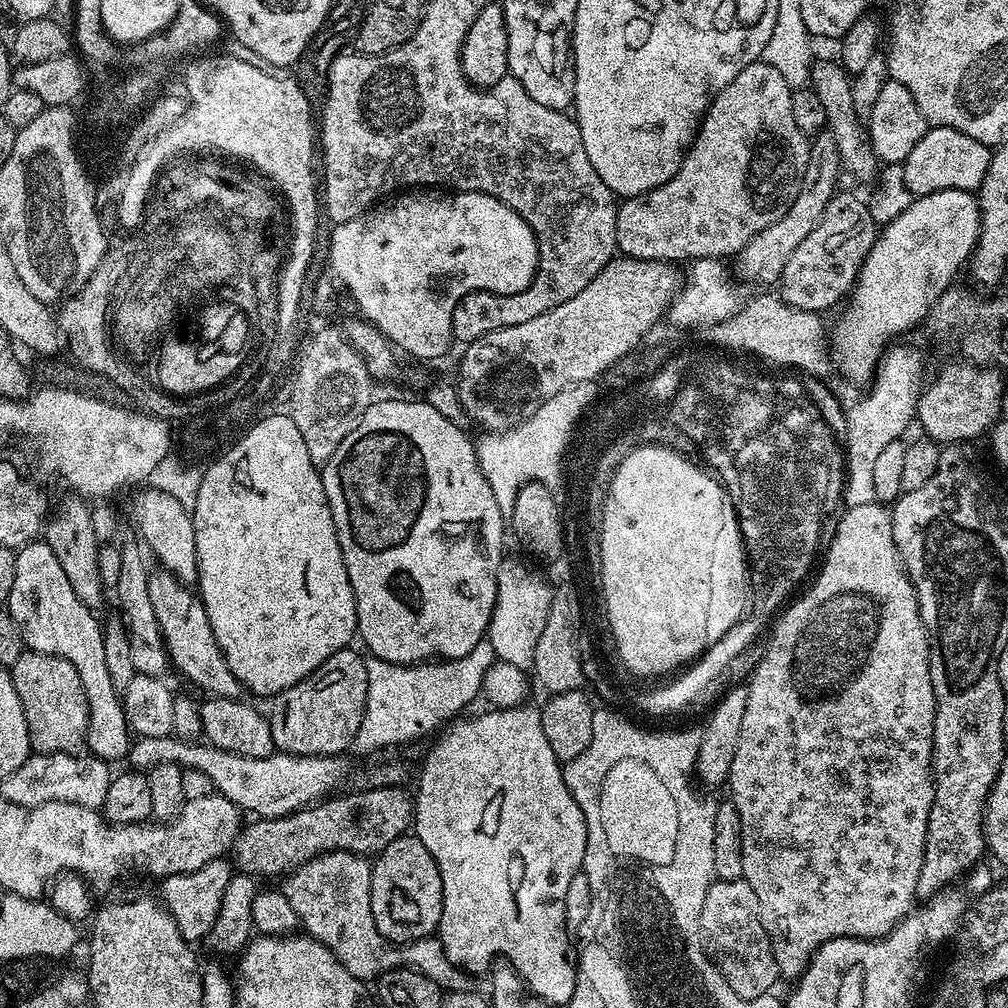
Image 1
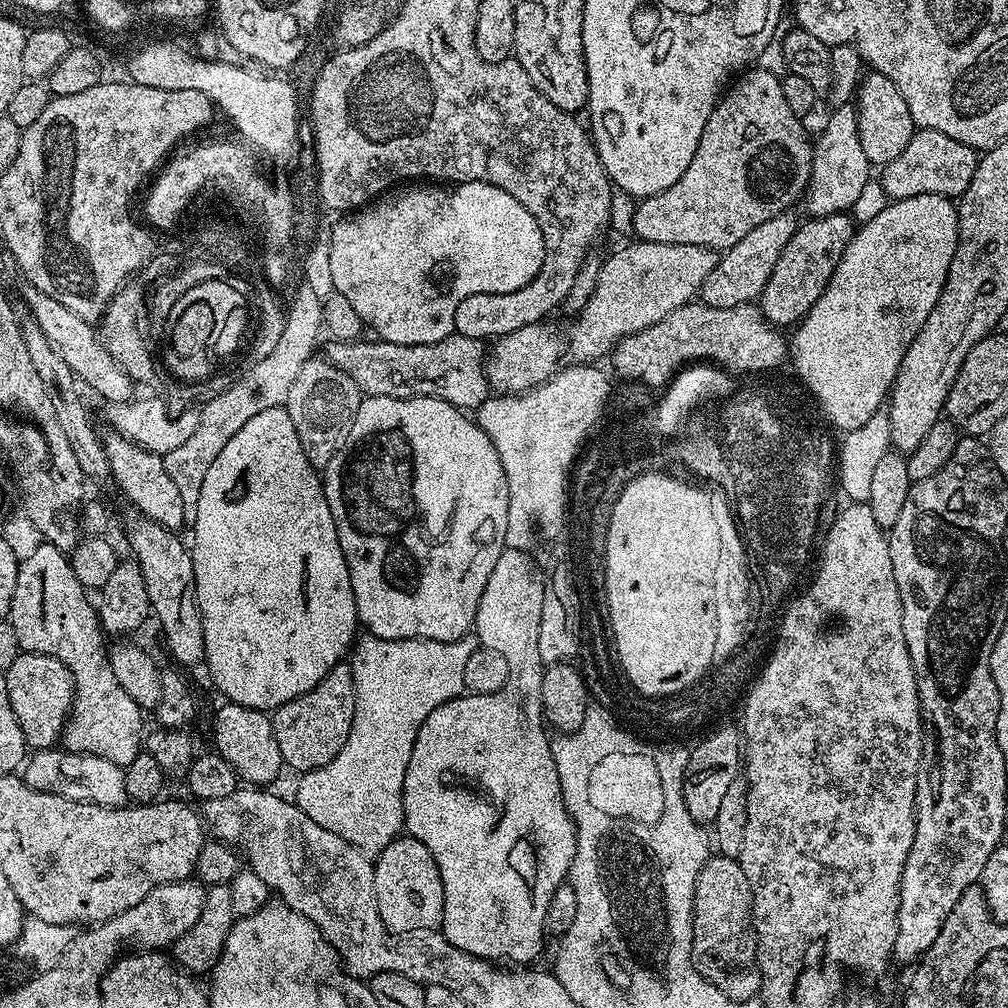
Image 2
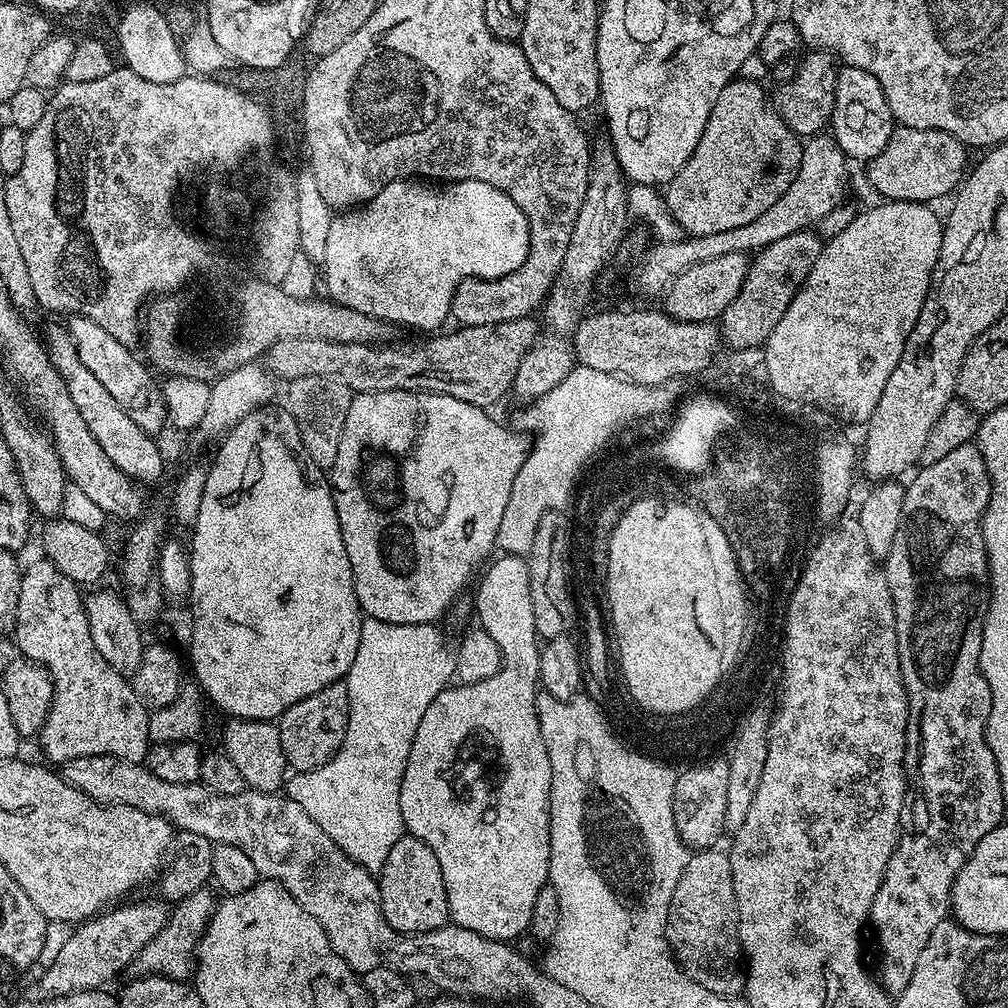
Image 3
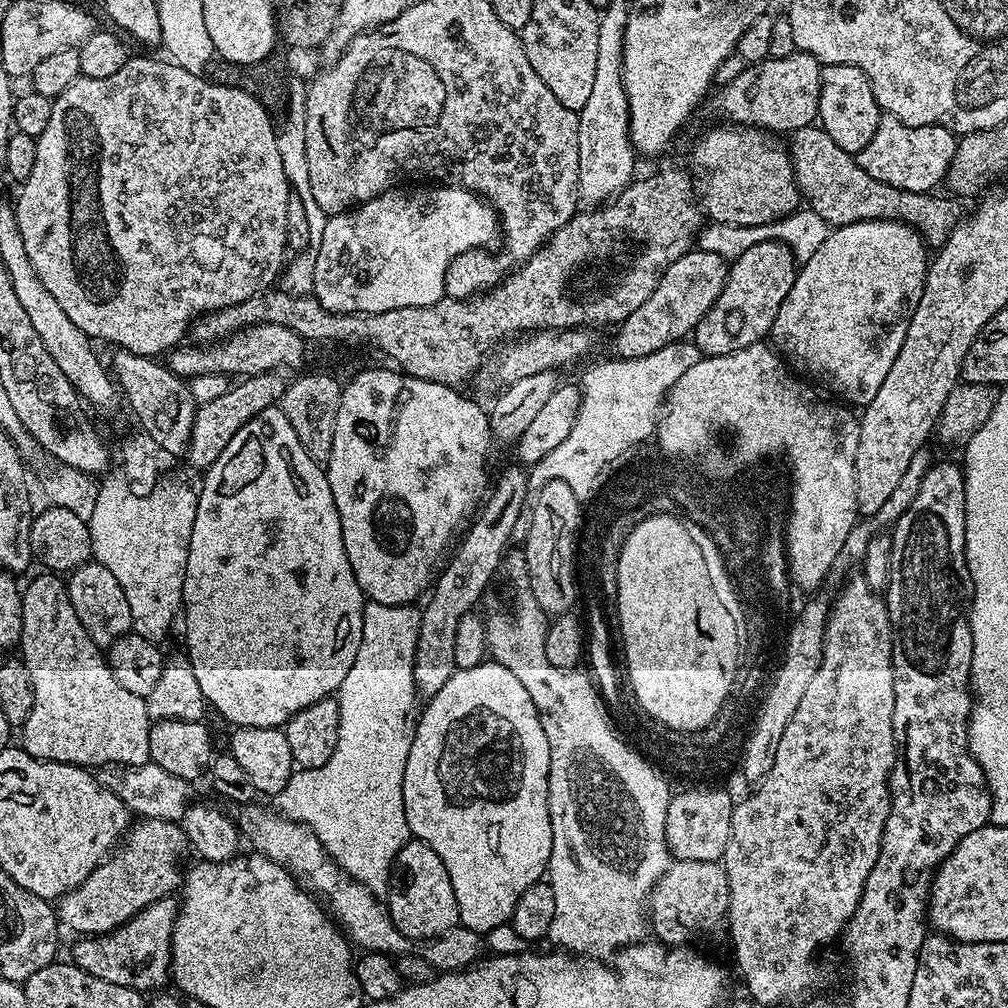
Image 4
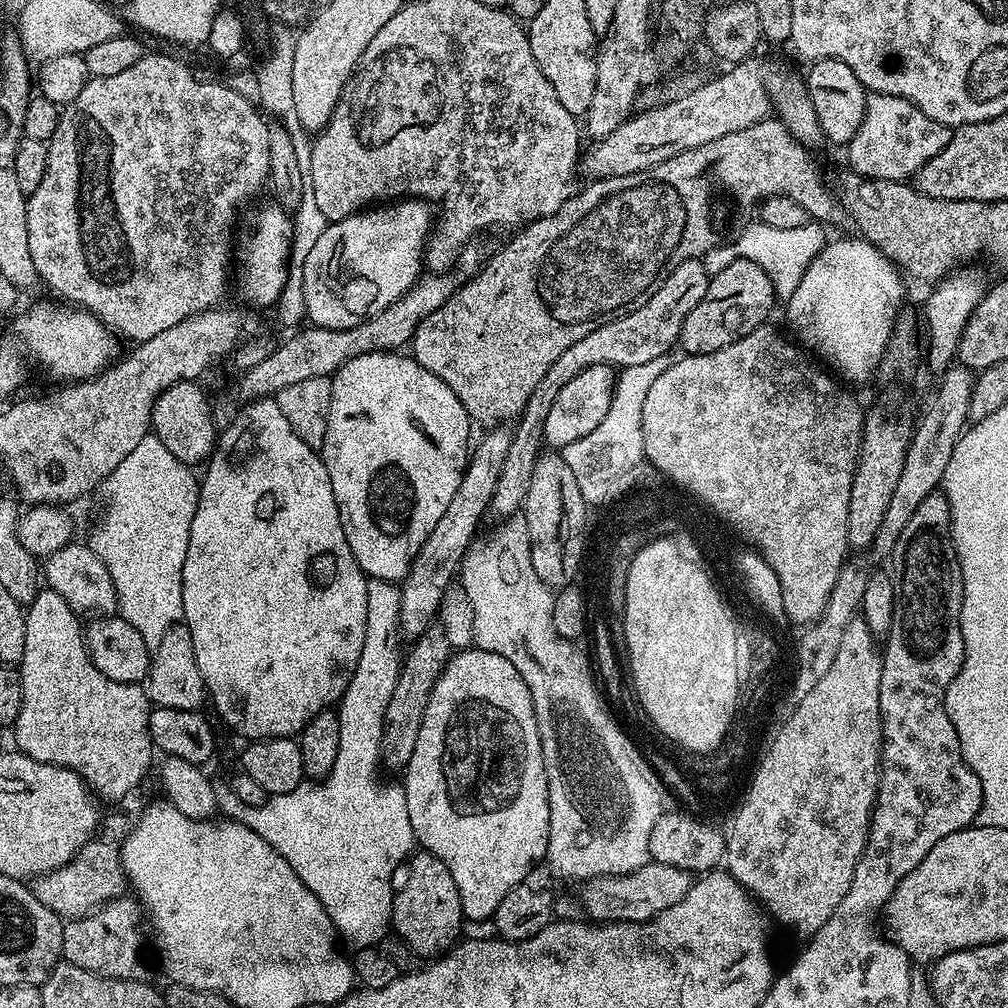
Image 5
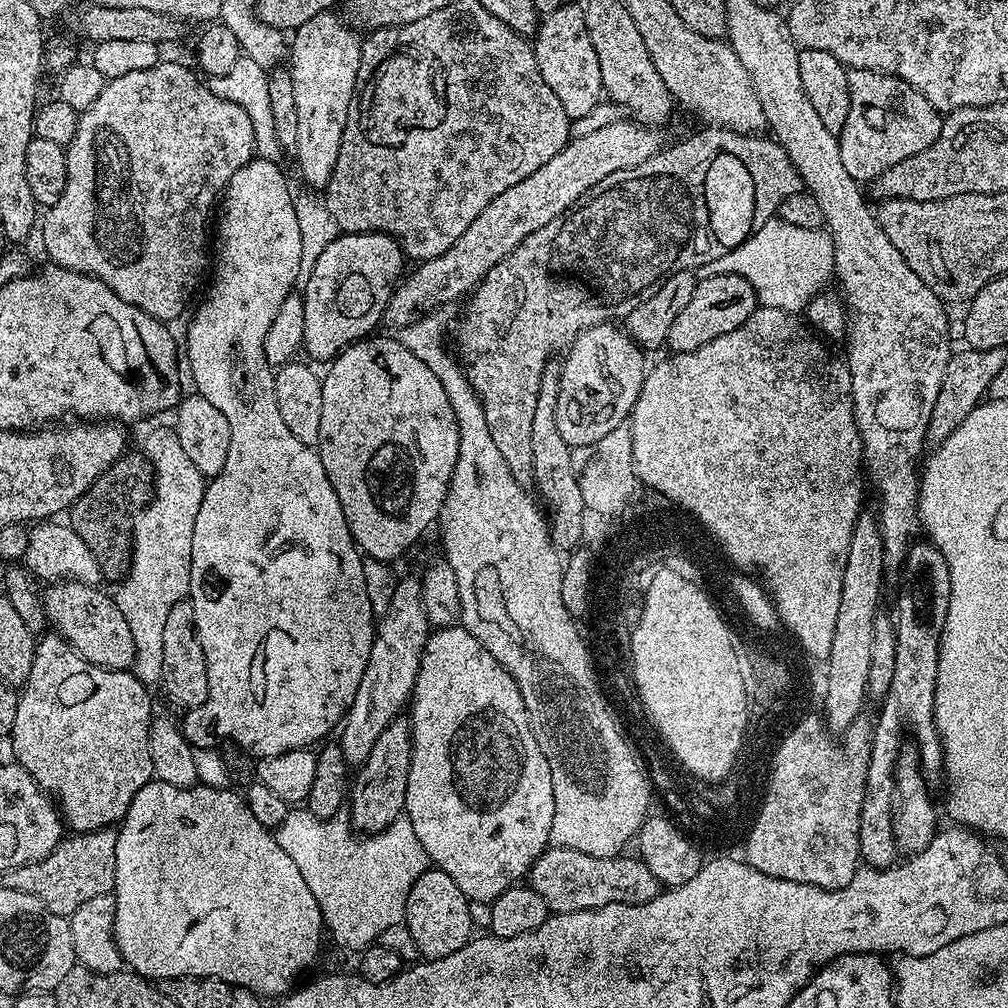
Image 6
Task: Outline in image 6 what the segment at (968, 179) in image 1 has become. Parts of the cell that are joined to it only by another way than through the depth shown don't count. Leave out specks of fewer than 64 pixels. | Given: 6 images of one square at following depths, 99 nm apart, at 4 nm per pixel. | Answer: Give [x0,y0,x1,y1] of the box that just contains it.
[838,68,942,182]

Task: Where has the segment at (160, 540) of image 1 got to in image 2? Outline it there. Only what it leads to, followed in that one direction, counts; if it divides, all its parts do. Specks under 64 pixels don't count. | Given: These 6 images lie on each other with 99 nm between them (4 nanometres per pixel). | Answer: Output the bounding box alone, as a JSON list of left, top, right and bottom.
[103,434,185,530]

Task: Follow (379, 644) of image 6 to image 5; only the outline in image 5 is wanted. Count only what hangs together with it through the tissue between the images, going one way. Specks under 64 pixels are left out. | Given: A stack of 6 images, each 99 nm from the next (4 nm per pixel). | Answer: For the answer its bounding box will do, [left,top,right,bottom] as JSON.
[400,426,512,638]

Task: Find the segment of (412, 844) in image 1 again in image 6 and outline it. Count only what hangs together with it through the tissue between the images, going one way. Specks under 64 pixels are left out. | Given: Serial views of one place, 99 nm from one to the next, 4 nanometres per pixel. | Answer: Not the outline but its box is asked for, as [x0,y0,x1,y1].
[402,866,473,960]

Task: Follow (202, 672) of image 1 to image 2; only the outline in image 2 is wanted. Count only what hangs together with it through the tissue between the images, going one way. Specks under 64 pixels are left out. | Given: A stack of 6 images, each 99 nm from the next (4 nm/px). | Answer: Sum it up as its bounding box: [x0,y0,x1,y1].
[124,507,204,664]

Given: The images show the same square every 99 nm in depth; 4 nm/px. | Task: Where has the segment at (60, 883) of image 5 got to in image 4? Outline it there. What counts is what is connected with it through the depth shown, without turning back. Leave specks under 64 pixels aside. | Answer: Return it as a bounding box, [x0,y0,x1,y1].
[58,818,190,937]

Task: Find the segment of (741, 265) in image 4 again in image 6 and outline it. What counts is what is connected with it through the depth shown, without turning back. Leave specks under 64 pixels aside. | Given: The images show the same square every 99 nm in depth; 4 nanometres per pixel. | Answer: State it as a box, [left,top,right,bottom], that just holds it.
[667,274,758,353]

